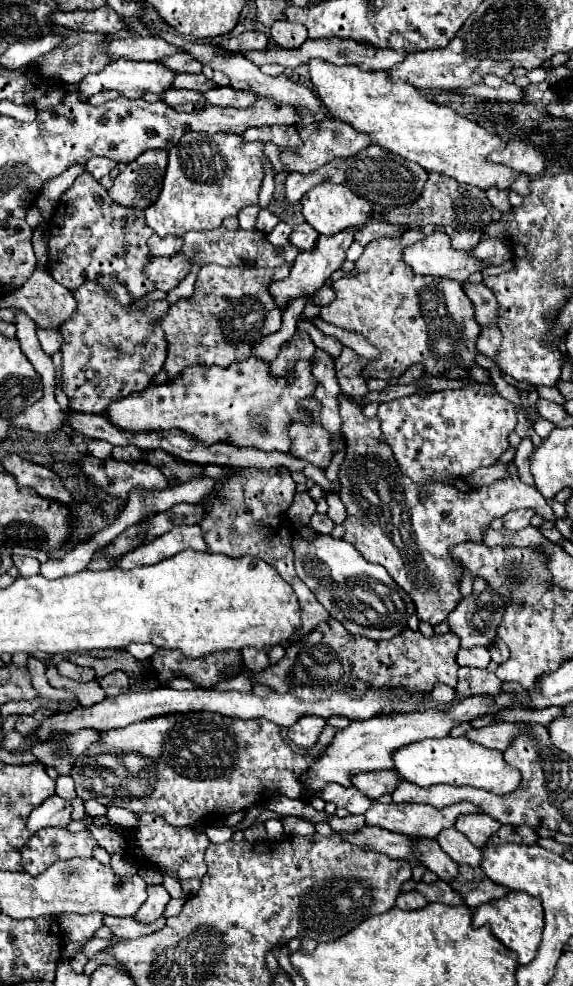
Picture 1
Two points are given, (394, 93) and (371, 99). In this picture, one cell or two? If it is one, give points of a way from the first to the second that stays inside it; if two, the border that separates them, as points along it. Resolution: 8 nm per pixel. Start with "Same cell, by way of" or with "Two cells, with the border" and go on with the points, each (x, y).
Same cell, by way of (391, 97)

